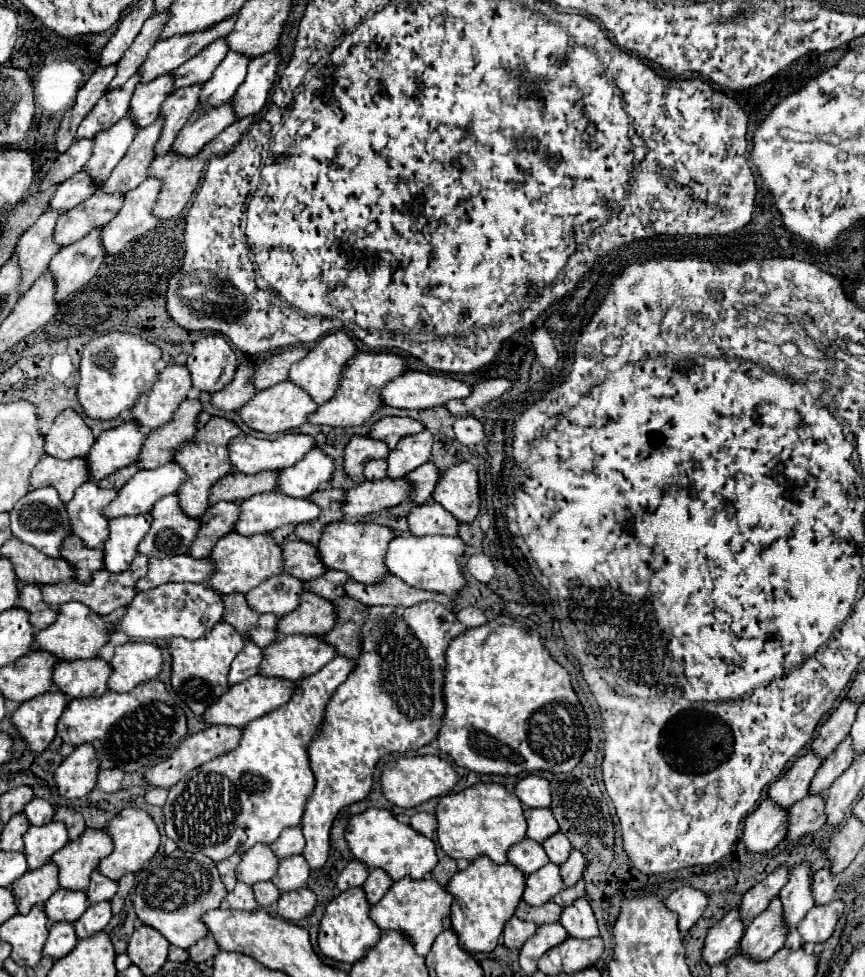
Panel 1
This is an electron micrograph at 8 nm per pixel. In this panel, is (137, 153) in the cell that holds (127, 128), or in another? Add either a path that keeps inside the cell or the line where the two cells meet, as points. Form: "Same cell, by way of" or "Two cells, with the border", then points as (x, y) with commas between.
Two cells, with the border (101, 185), (110, 177), (116, 164), (126, 155), (130, 144), (132, 144), (138, 133), (139, 127)

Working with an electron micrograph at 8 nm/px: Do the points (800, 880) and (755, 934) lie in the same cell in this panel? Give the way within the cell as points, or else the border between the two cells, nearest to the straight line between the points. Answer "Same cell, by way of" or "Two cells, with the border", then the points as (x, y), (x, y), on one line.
Two cells, with the border (778, 897), (780, 899), (780, 902), (782, 903), (782, 920), (785, 929), (787, 930), (787, 933)

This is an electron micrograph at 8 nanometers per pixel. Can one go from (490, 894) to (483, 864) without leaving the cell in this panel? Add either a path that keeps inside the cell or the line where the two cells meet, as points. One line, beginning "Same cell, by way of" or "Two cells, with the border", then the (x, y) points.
Same cell, by way of (485, 891)

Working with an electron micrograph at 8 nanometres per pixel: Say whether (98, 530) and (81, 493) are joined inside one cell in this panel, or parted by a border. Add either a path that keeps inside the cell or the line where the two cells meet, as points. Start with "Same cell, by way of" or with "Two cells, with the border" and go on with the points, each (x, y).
Same cell, by way of (87, 512)

